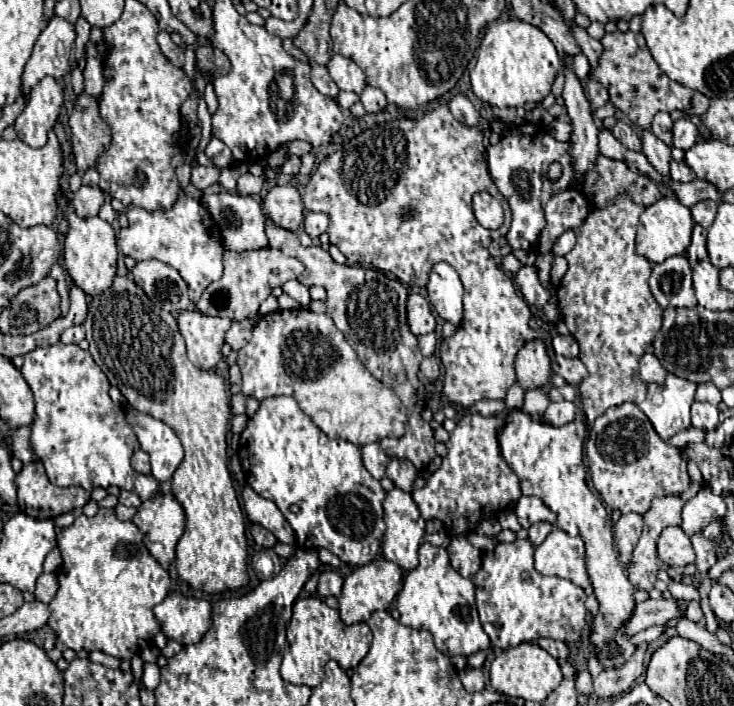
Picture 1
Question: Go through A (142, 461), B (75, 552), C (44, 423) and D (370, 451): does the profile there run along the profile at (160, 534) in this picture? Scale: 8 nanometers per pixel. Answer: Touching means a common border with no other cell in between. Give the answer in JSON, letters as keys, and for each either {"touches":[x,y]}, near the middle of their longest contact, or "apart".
{"A":"apart","B":{"touches":[146,546]},"C":{"touches":[152,497]},"D":"apart"}

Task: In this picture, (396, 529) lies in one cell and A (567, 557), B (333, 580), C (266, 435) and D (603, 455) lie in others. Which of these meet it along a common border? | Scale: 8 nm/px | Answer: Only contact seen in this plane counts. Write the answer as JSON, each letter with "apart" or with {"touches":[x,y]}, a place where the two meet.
{"A":"apart","B":"apart","C":{"touches":[384,524]},"D":"apart"}

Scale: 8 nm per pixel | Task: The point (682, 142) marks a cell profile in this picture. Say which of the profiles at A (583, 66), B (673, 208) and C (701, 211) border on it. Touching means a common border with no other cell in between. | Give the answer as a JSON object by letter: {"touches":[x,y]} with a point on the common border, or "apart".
{"A":"apart","B":"apart","C":"apart"}

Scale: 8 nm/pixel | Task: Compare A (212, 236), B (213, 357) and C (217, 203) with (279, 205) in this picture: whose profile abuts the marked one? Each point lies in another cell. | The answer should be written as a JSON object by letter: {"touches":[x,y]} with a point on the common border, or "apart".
{"A":"apart","B":"apart","C":{"touches":[263,211]}}

